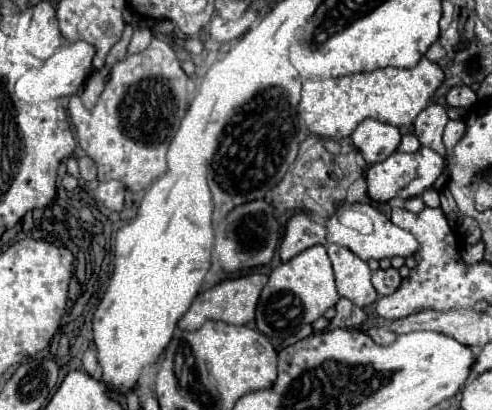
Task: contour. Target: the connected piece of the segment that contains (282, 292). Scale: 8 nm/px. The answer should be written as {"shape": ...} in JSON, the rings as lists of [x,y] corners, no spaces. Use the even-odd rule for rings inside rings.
{"shape":[[[312,246],[272,270],[268,284],[264,286],[258,300],[256,328],[274,344],[280,344],[302,324],[312,324],[314,320],[318,320],[328,308],[332,308],[338,302],[338,298],[340,296],[336,292],[332,264],[326,254],[326,248]]]}

